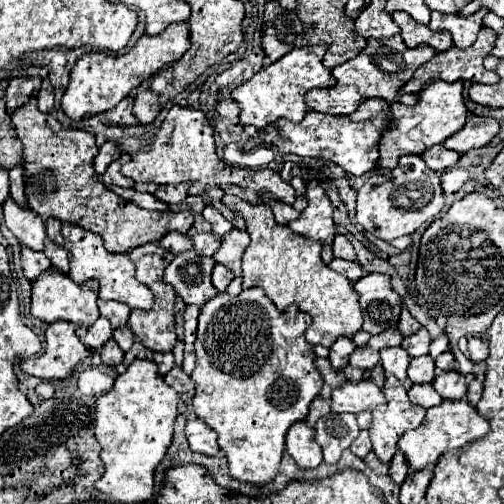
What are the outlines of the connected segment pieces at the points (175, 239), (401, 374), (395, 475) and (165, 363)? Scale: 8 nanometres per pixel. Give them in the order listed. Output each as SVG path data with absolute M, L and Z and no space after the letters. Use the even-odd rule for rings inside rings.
M166 233L166 237L162 237L160 245L164 249L170 249L172 255L180 255L184 251L190 251L192 249L192 239L188 239L186 235L180 235L180 233Z
M386 347L386 349L382 349L380 351L380 363L382 363L386 375L394 375L404 385L408 383L406 369L408 369L410 357L402 347Z
M396 453L392 457L392 461L390 461L390 477L392 477L392 481L396 485L402 485L404 479L406 479L406 475L408 475L408 465L406 465L402 453Z
M156 353L154 355L154 361L158 363L158 375L164 377L172 367L174 367L174 355L172 353Z

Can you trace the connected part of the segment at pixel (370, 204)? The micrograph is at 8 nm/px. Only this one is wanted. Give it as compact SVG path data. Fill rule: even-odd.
M402 155L398 167L370 177L362 189L358 191L356 205L356 221L364 227L364 231L376 235L382 241L392 241L402 235L410 235L422 225L436 219L444 205L440 175L432 169L426 169L426 163L420 155Z

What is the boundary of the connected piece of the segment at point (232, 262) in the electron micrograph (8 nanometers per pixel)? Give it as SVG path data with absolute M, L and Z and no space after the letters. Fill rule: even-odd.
M232 229L230 233L226 233L226 237L222 237L222 245L220 249L214 253L214 259L218 263L222 263L224 267L228 267L234 277L240 277L242 269L240 269L240 259L242 259L242 253L248 245L248 233L246 231L238 231L238 229Z

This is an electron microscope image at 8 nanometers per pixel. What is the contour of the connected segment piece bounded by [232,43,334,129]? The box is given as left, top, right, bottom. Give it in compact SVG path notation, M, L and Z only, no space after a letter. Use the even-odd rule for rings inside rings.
M324 43L292 49L290 53L286 53L286 57L282 57L276 63L270 63L268 67L262 67L252 79L238 85L232 91L232 99L240 103L240 123L244 127L252 125L256 129L262 129L280 117L286 117L292 123L300 123L304 119L304 115L308 113L308 107L304 103L306 91L310 91L314 87L332 87L334 85L332 73L322 65L324 53L326 53Z

